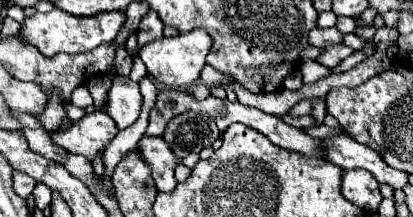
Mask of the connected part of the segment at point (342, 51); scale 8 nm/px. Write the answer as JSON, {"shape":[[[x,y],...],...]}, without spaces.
{"shape":[[[339,43],[339,45],[335,45],[335,47],[327,47],[327,51],[325,51],[323,55],[319,55],[315,61],[321,63],[321,65],[325,65],[325,67],[331,67],[331,69],[333,69],[333,67],[337,67],[345,57],[349,57],[351,53],[353,53],[351,47]]]}

